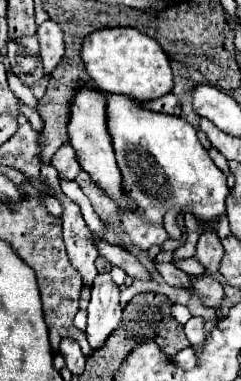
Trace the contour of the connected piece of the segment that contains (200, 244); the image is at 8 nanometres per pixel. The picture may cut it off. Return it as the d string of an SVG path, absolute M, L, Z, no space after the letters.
M201 233L199 241L197 241L195 259L209 273L217 273L219 271L219 265L221 265L221 259L223 259L223 245L221 245L217 233Z

